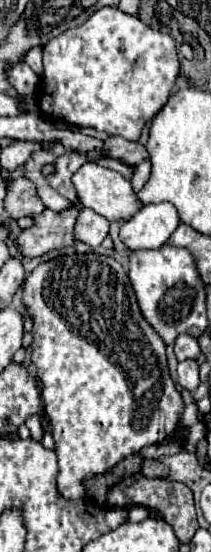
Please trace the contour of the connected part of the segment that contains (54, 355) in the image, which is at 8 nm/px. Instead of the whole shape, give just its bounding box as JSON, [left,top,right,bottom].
[21,254,183,498]

